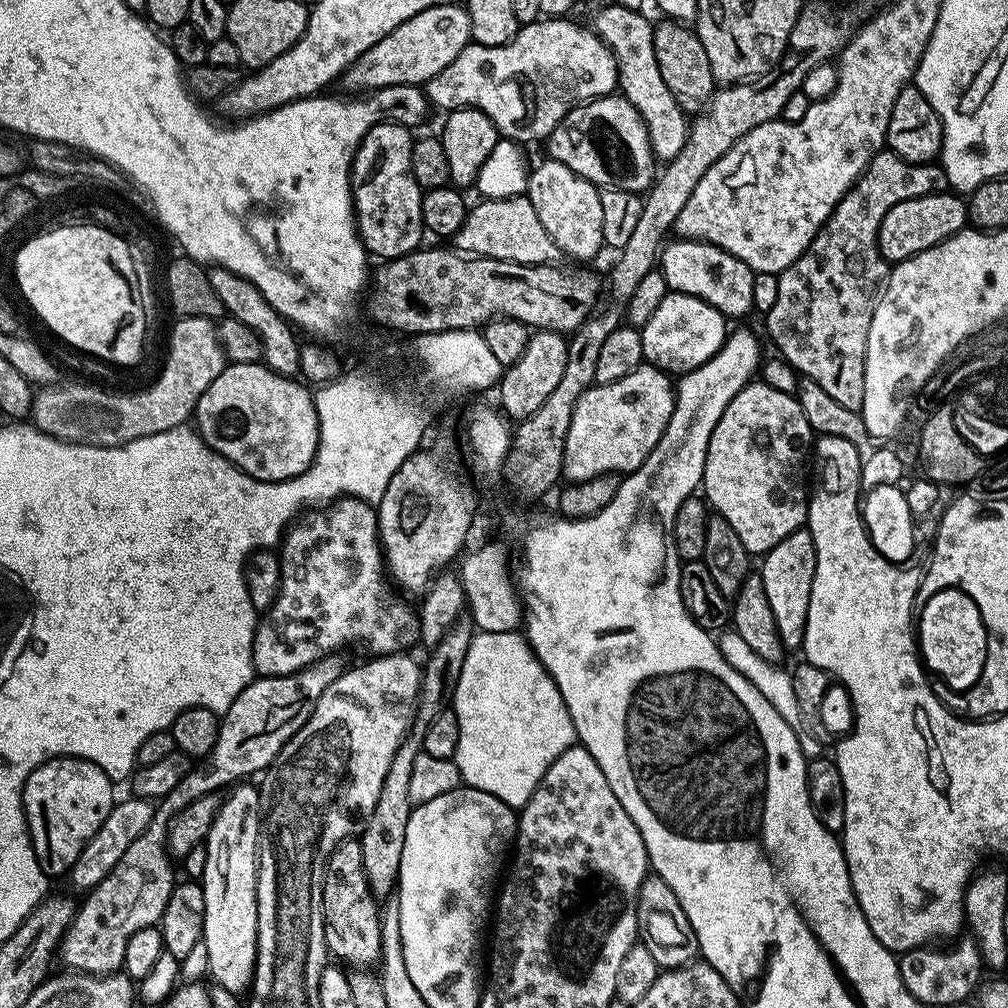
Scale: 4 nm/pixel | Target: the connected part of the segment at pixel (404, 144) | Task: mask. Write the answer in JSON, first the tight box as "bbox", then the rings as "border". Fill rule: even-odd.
{"bbox":[352,122,426,261],"border":[[[395,122],[386,124],[376,124],[368,131],[362,138],[360,149],[356,151],[356,157],[352,159],[352,203],[356,210],[356,228],[360,232],[360,239],[364,242],[364,247],[368,249],[373,257],[380,256],[381,261],[393,260],[399,256],[405,256],[411,252],[415,252],[417,248],[421,247],[422,238],[425,239],[426,233],[424,231],[424,223],[422,222],[422,189],[418,186],[418,182],[412,173],[412,142],[414,139],[413,133],[410,134],[409,129],[405,125]]]}

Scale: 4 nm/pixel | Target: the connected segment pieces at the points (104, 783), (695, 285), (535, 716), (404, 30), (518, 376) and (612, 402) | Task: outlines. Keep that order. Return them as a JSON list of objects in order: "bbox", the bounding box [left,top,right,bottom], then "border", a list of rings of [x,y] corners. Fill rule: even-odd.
[{"bbox":[22,756,114,878],"border":[[[61,756],[47,760],[24,784],[22,809],[36,857],[45,876],[55,878],[71,873],[74,862],[85,846],[98,834],[102,822],[110,814],[114,803],[114,782],[100,767],[77,756]]]},{"bbox":[658,238,757,318],"border":[[[676,238],[673,241],[673,244],[672,241],[665,243],[658,257],[658,271],[663,274],[671,291],[702,298],[702,302],[714,306],[725,318],[744,316],[753,311],[754,278],[757,273],[746,266],[746,262],[700,240]]]},{"bbox":[450,631,577,810],"border":[[[477,631],[473,635],[470,650],[466,650],[466,662],[462,662],[462,674],[458,674],[450,707],[456,711],[458,718],[458,750],[454,759],[461,781],[469,788],[494,794],[494,798],[506,802],[506,806],[514,810],[522,809],[526,802],[530,802],[538,782],[554,758],[577,743],[570,710],[566,710],[566,702],[554,678],[550,678],[536,651],[519,631]]]},{"bbox":[343,2,471,94],"border":[[[441,2],[438,6],[414,14],[414,18],[402,22],[402,26],[386,34],[386,38],[374,42],[374,46],[370,46],[370,50],[366,50],[366,54],[357,58],[344,72],[343,91],[348,94],[367,94],[399,84],[427,85],[428,80],[438,74],[438,70],[446,70],[446,66],[458,58],[458,54],[471,40],[467,7],[463,3]]]},{"bbox":[498,330,568,422],"border":[[[536,330],[529,335],[522,358],[503,369],[498,385],[499,407],[509,421],[519,422],[542,410],[546,398],[550,398],[550,393],[558,387],[558,381],[566,370],[567,353],[568,340],[561,333]]]},{"bbox":[564,386,676,484],"border":[[[593,386],[578,398],[574,406],[574,418],[570,418],[570,430],[566,434],[566,450],[564,451],[565,481],[577,484],[586,482],[588,478],[609,474],[627,474],[635,472],[642,466],[644,459],[656,449],[666,426],[670,422],[670,414],[676,405],[676,393],[669,388],[624,388],[628,386]]]}]

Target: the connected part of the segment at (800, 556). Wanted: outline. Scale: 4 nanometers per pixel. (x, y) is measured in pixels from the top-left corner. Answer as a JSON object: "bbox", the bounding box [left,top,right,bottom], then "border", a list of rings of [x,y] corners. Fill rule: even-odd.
{"bbox":[758,527,816,649],"border":[[[807,527],[799,528],[794,534],[782,538],[778,546],[763,553],[764,565],[758,568],[762,586],[766,586],[766,598],[770,601],[770,610],[774,610],[774,622],[785,649],[799,649],[806,634],[806,614],[810,610],[810,586],[814,586],[816,573],[816,551],[814,538]]]}

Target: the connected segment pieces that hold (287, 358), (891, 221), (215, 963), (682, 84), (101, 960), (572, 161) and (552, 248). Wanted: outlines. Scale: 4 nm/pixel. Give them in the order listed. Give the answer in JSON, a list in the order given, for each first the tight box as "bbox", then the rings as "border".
[{"bbox":[207,266,302,377],"border":[[[215,266],[209,267],[207,273],[210,278],[210,286],[214,286],[214,294],[218,294],[218,298],[222,298],[225,313],[238,318],[238,322],[243,322],[245,326],[250,326],[252,333],[260,339],[262,360],[268,365],[268,369],[277,372],[279,376],[295,377],[300,371],[302,344],[301,341],[296,341],[297,333],[294,331],[293,325],[278,315],[274,306],[270,306],[270,302],[266,302],[266,298],[262,298],[258,286],[254,286],[246,278]]]},{"bbox":[878,191,968,262],"border":[[[951,191],[910,198],[906,202],[898,202],[898,206],[894,206],[888,211],[886,218],[882,218],[882,226],[878,230],[878,246],[884,259],[889,262],[909,260],[922,250],[930,250],[956,233],[965,231],[968,223],[967,203]]]},{"bbox":[200,783,262,994],"border":[[[251,783],[233,787],[227,793],[229,796],[221,799],[216,820],[208,831],[206,870],[200,878],[206,898],[203,942],[209,960],[207,975],[213,977],[217,985],[235,994],[247,993],[252,977],[256,975],[256,862],[262,813],[260,789],[248,784]]]},{"bbox":[652,18,718,114],"border":[[[667,18],[661,21],[661,24],[657,23],[653,27],[652,33],[654,34],[654,58],[658,58],[658,70],[662,70],[662,82],[666,82],[670,94],[674,94],[674,102],[678,102],[678,106],[685,114],[699,114],[707,108],[708,103],[712,101],[713,92],[718,88],[714,74],[710,70],[710,58],[706,58],[706,50],[702,42],[687,23]]]},{"bbox":[58,654,346,976],"border":[[[336,654],[324,656],[294,674],[256,678],[240,691],[227,712],[220,716],[218,742],[214,742],[202,762],[197,763],[186,778],[182,778],[182,782],[159,801],[150,826],[130,842],[126,854],[118,858],[118,866],[114,866],[114,870],[110,870],[110,874],[85,895],[88,897],[84,905],[81,903],[77,907],[76,916],[60,939],[58,949],[59,959],[64,959],[69,969],[87,972],[90,976],[116,974],[123,969],[130,934],[159,925],[178,880],[172,873],[174,860],[166,847],[168,824],[173,816],[198,798],[219,793],[219,788],[227,789],[245,778],[252,778],[248,776],[255,772],[263,773],[272,765],[282,746],[286,746],[286,742],[290,742],[310,718],[318,698],[322,698],[322,690],[346,671],[346,664],[340,658]]]},{"bbox":[547,94,658,194],"border":[[[623,94],[600,96],[572,108],[547,136],[547,144],[551,159],[562,162],[562,166],[568,166],[574,174],[597,186],[644,194],[658,175],[658,161],[652,154],[648,128]]]},{"bbox":[455,195,561,264],"border":[[[527,195],[507,200],[481,199],[479,203],[471,205],[467,218],[456,231],[455,251],[515,264],[547,264],[561,259],[560,247],[552,241],[550,234],[546,234],[542,222],[538,222],[538,214],[534,214],[534,206]]]}]

